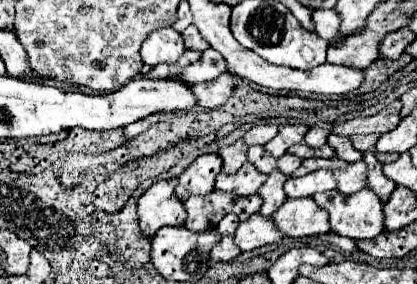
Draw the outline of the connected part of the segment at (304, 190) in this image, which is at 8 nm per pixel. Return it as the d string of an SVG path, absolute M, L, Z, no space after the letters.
M314 171L304 177L288 177L284 183L286 197L312 197L330 189L334 189L332 171Z

